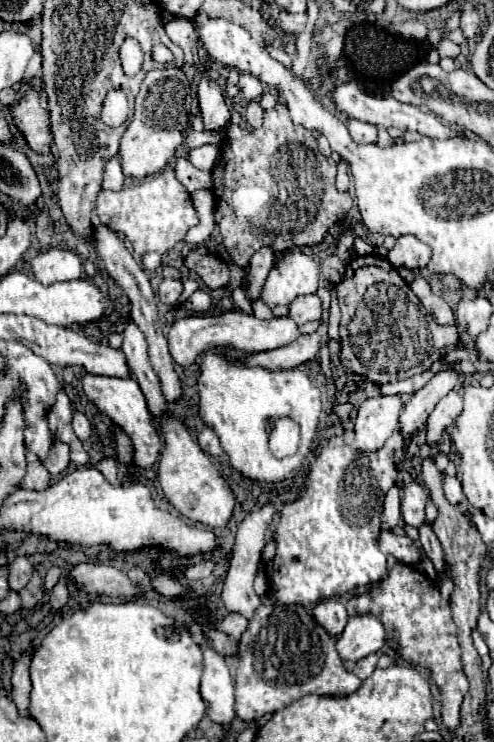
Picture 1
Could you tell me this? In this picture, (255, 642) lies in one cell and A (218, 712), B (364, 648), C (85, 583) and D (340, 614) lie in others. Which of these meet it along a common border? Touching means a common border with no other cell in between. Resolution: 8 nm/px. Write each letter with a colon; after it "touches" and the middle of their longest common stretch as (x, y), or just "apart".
A: touches (234, 696)
B: touches (337, 652)
C: apart
D: touches (320, 625)

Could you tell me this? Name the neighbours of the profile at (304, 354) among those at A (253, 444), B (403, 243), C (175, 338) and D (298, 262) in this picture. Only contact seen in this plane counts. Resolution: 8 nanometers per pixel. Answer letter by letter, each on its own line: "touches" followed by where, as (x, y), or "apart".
A: touches (257, 366)
B: apart
C: touches (272, 348)
D: apart

